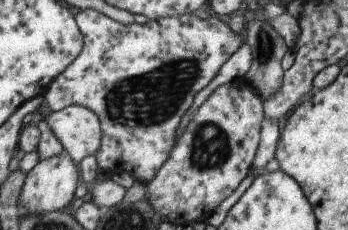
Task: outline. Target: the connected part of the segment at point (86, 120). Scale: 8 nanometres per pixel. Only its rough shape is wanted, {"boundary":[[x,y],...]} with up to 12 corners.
{"boundary":[[74,104],[48,118],[66,152],[80,165],[103,149],[103,121]]}

